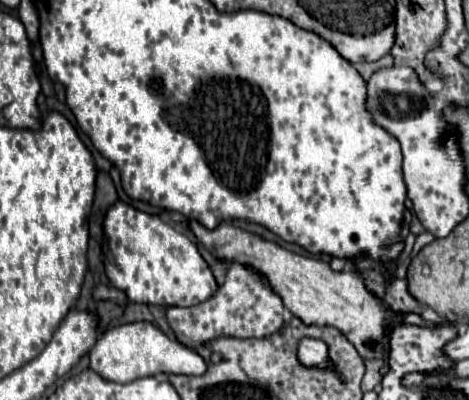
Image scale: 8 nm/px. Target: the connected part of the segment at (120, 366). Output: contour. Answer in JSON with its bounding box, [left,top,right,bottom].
[91,322,207,382]

